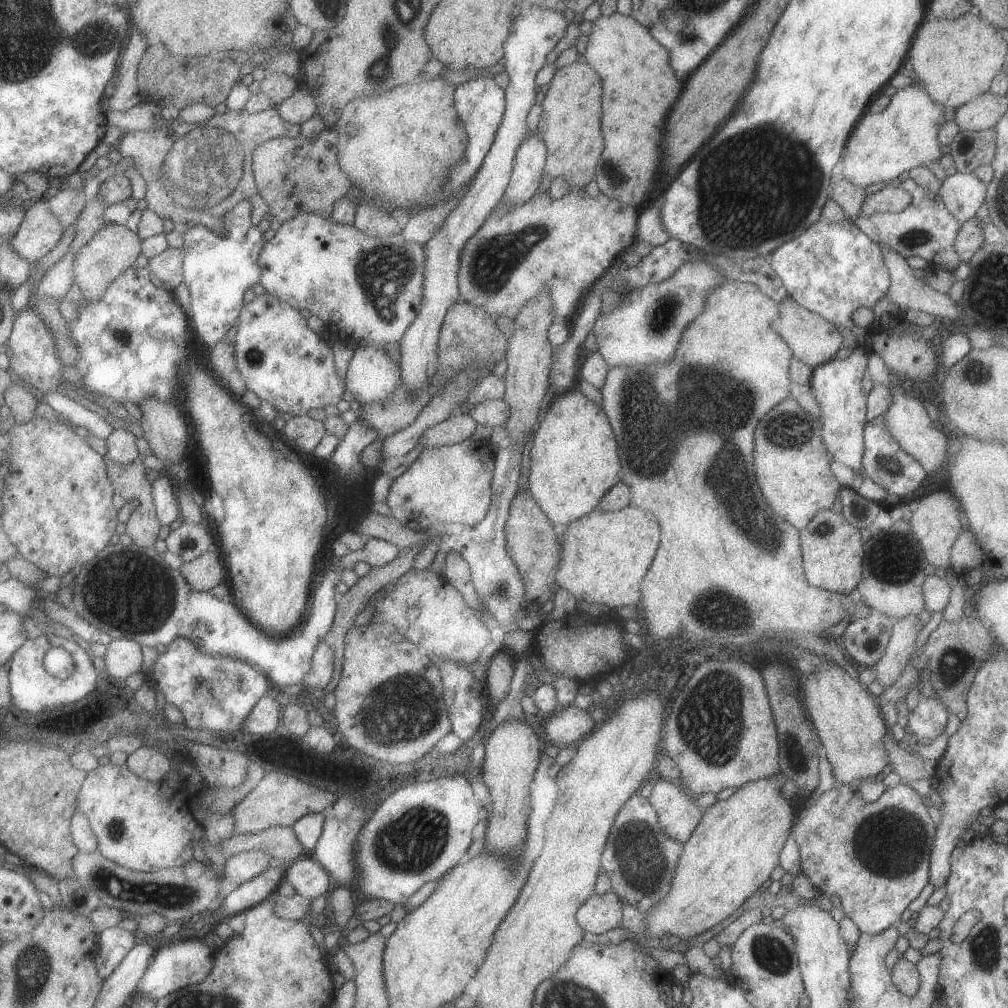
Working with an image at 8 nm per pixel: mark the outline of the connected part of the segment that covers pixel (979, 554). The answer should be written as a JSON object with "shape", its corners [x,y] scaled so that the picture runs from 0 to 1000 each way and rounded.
{"shape":[[[964,526],[952,527],[942,550],[942,563],[953,566],[954,569],[956,569],[960,563],[974,562],[977,556],[977,549]]]}

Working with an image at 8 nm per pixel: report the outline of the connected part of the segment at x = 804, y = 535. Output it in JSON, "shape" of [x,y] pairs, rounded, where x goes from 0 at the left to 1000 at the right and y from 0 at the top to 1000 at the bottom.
{"shape":[[[826,505],[815,506],[794,527],[796,540],[797,567],[802,579],[831,587],[831,589],[848,589],[857,568],[858,545],[854,529],[839,517],[835,509]]]}

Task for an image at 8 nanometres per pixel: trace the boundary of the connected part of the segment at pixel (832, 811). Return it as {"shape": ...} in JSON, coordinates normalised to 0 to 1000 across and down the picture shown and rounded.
{"shape":[[[829,775],[822,785],[809,787],[806,790],[807,794],[800,799],[796,809],[790,813],[786,827],[795,847],[794,859],[796,867],[800,868],[815,887],[831,889],[834,893],[838,909],[844,911],[855,926],[868,928],[880,922],[883,918],[891,919],[894,915],[893,909],[895,909],[895,905],[903,900],[903,895],[910,892],[911,888],[917,883],[917,880],[922,877],[923,851],[925,839],[927,839],[927,827],[929,827],[928,807],[917,799],[916,791],[909,783],[901,779],[901,775],[895,775],[886,782],[879,782],[875,790],[872,790],[871,794],[867,796],[858,795],[851,787],[847,786],[847,782],[833,775]]]}

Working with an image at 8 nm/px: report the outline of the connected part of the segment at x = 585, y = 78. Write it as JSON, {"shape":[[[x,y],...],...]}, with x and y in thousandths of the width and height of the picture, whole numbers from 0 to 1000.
{"shape":[[[580,60],[576,62],[570,62],[567,64],[557,66],[554,69],[554,72],[551,74],[551,77],[547,81],[547,86],[542,93],[541,100],[539,101],[539,117],[538,122],[534,126],[534,131],[536,137],[544,143],[544,151],[546,151],[544,164],[542,165],[542,171],[548,178],[553,176],[560,177],[563,183],[565,183],[567,188],[569,188],[569,185],[573,185],[573,187],[577,187],[577,185],[581,185],[587,177],[589,177],[589,171],[591,171],[591,163],[593,163],[593,155],[599,151],[599,139],[597,139],[597,127],[595,127],[595,113],[597,113],[597,78],[593,75],[592,71],[589,71],[588,67],[583,65]]]}

